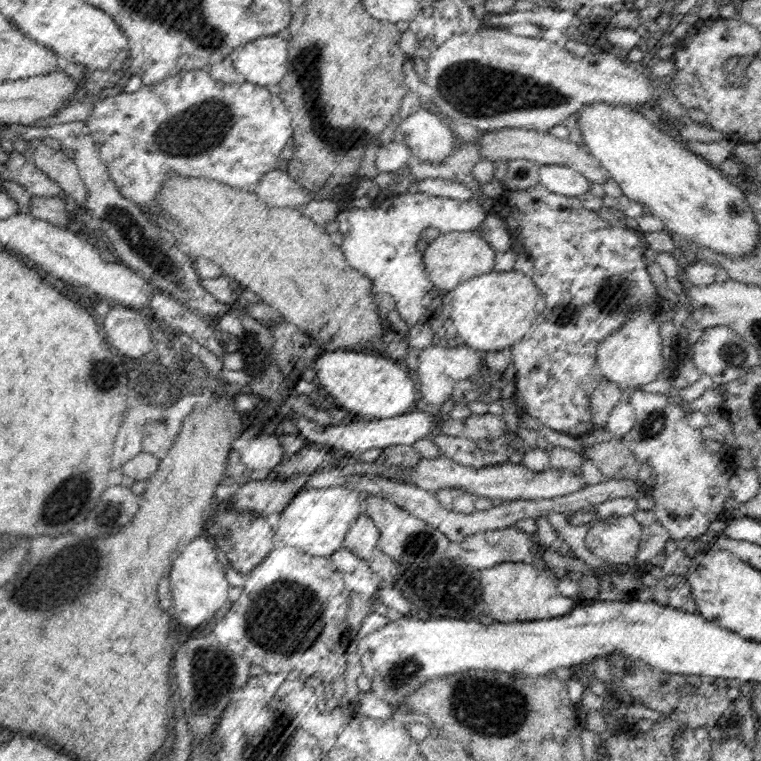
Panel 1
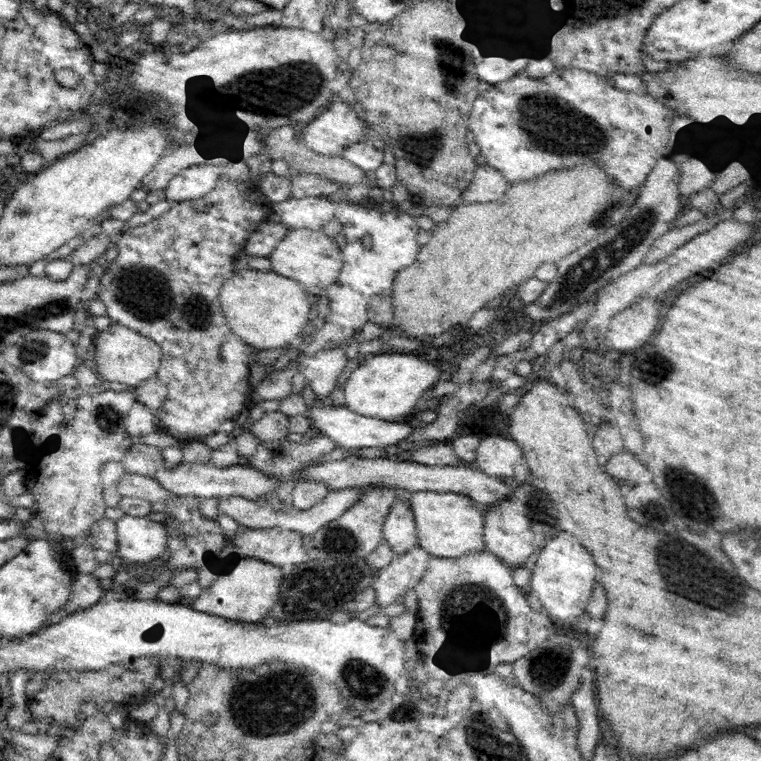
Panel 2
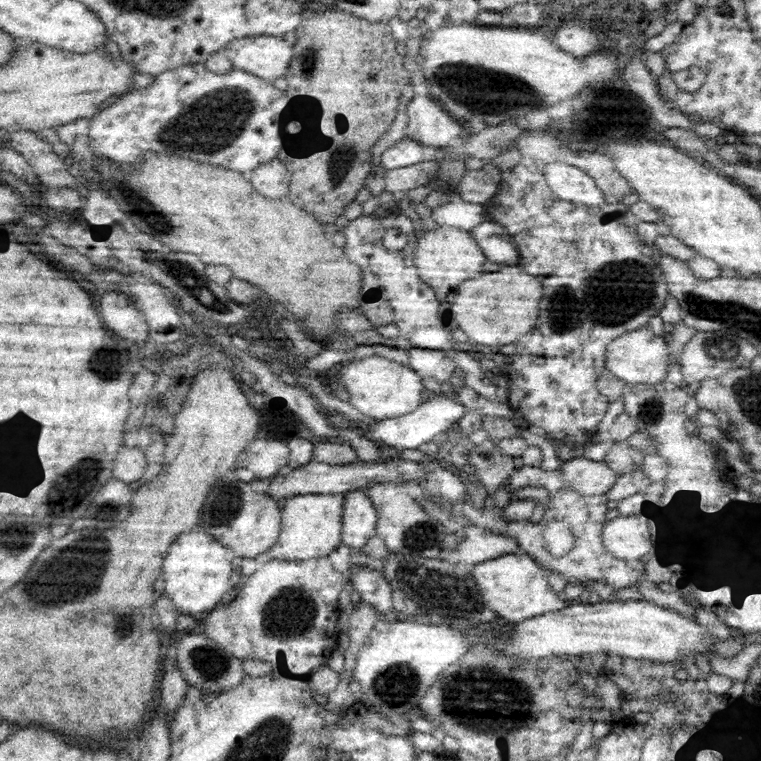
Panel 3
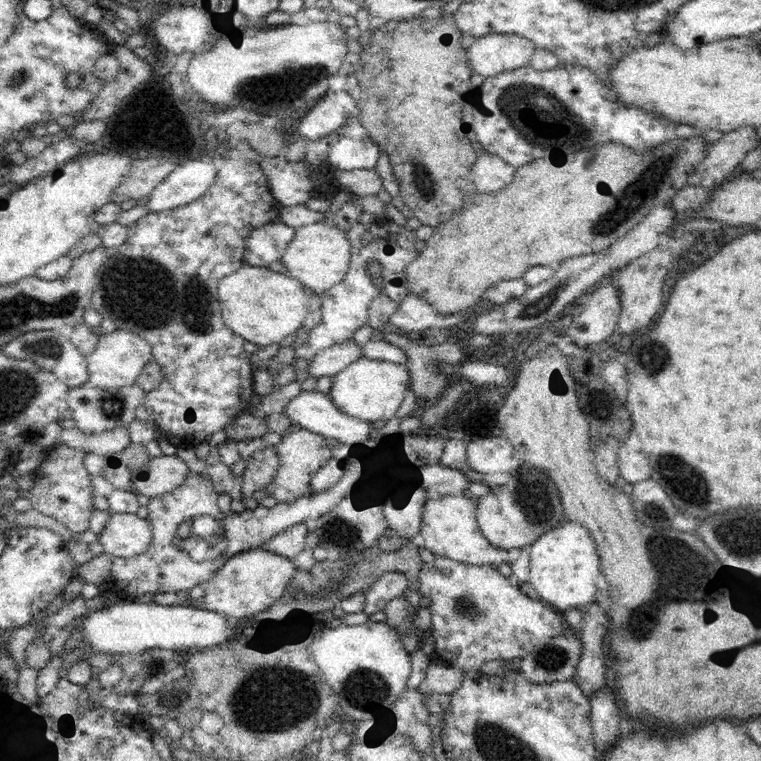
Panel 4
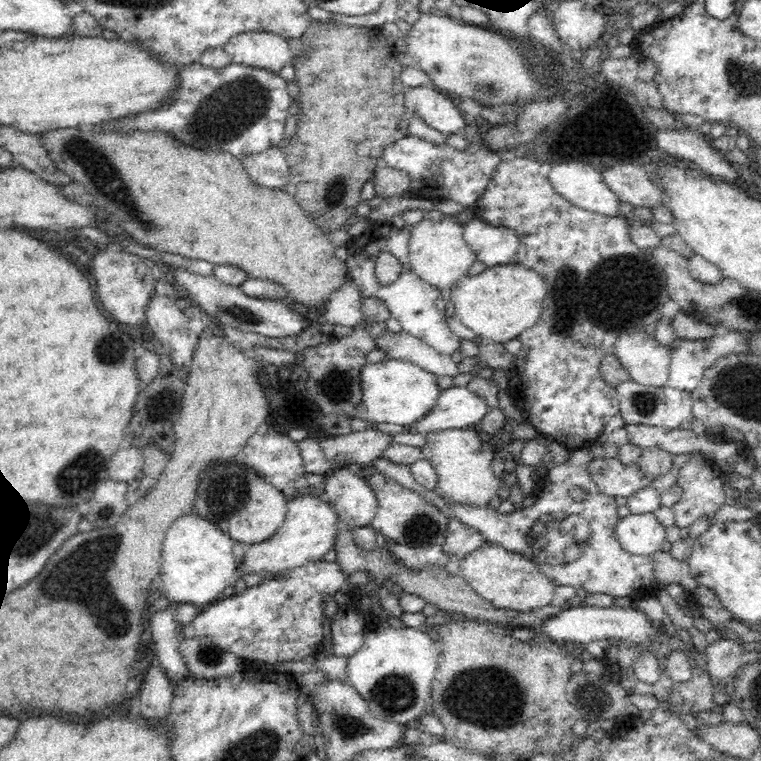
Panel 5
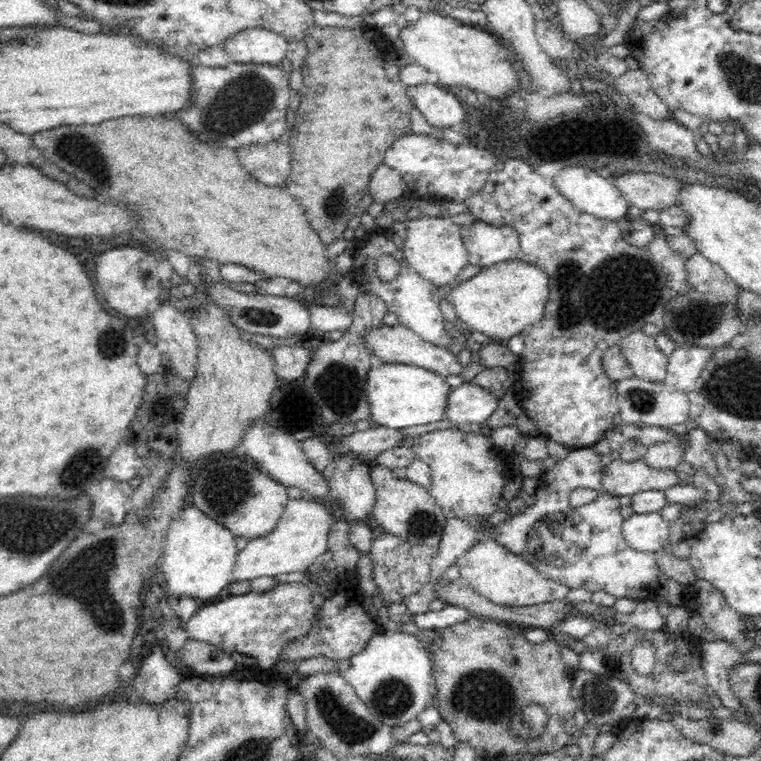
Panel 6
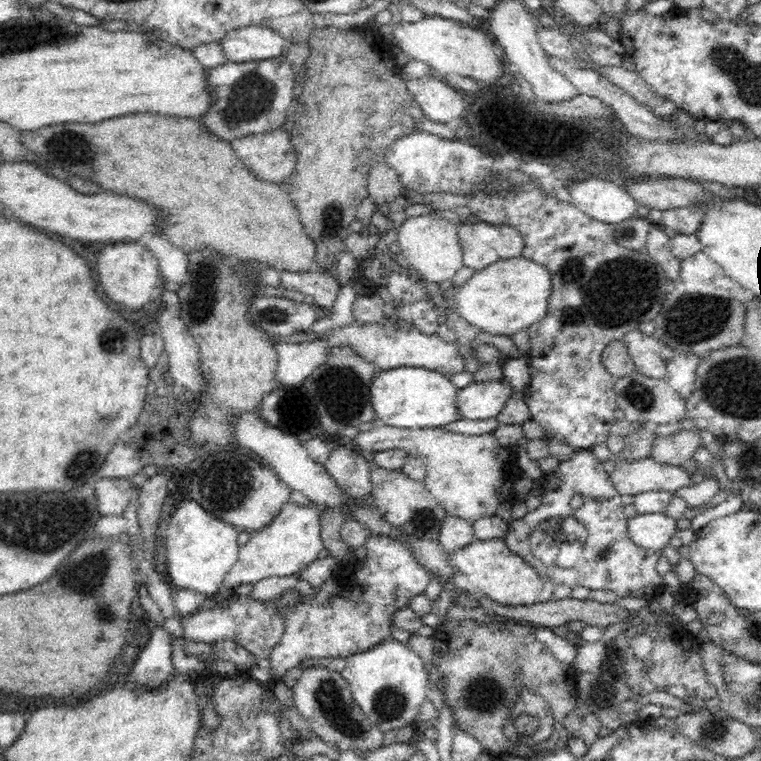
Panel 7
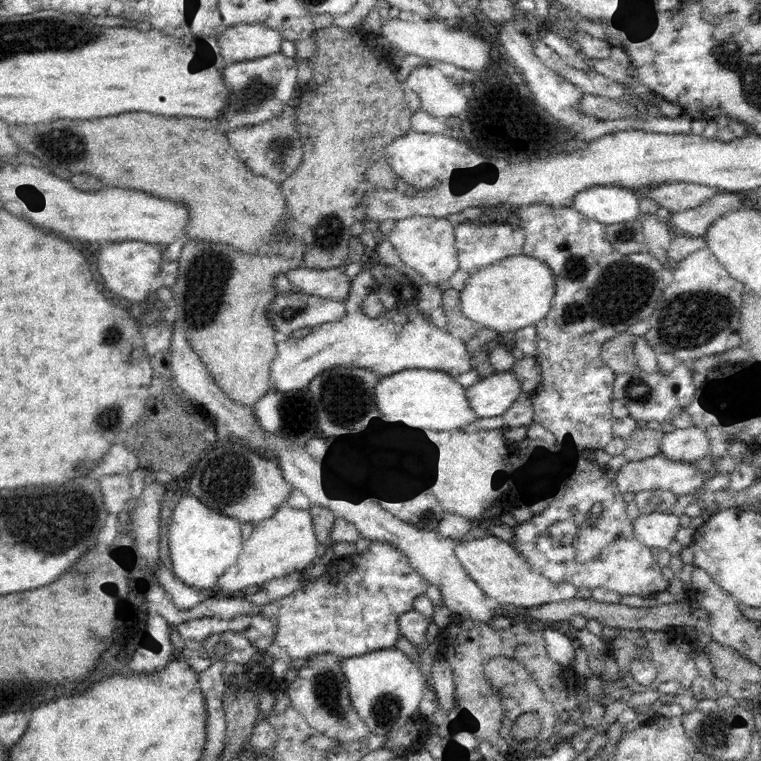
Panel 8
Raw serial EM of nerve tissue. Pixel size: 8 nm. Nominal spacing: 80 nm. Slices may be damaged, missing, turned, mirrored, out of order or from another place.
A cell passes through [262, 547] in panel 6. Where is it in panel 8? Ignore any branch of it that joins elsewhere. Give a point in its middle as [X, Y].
[288, 542]

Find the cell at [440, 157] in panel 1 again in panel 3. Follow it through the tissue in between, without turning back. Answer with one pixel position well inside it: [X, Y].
[429, 124]

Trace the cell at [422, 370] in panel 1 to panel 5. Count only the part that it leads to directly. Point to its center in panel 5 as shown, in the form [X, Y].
[403, 346]

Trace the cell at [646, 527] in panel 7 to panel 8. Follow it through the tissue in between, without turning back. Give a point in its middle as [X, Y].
[659, 530]

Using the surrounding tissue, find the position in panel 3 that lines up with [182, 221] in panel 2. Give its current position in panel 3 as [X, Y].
[578, 221]

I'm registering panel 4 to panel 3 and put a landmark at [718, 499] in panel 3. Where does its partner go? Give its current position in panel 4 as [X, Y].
[42, 499]

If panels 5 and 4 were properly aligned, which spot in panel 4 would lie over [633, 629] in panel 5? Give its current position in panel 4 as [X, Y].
[127, 629]

